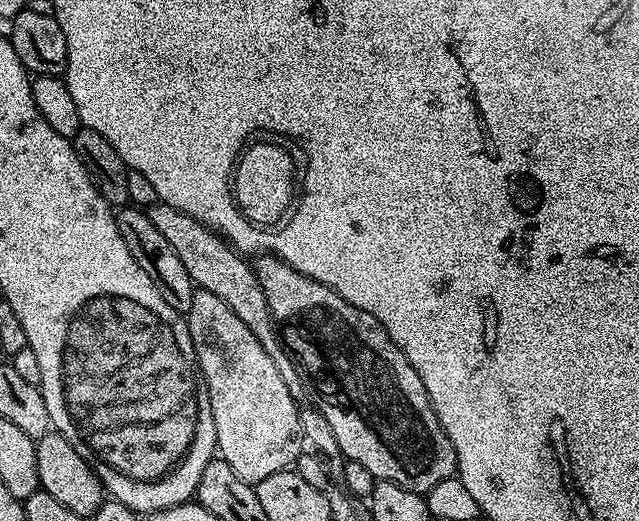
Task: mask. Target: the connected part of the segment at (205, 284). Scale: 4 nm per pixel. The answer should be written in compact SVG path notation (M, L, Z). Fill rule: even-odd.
M157 201L147 208L146 212L151 224L158 229L159 233L162 233L163 240L178 255L178 260L182 261L182 266L189 273L193 284L199 290L214 293L215 296L222 297L227 302L230 309L234 310L234 314L241 319L242 325L246 325L246 329L250 329L250 333L258 337L262 349L270 353L270 361L274 361L274 369L278 369L278 374L282 376L290 397L294 397L298 405L303 404L304 395L306 399L306 384L300 378L294 361L288 356L288 352L284 350L280 342L276 320L273 319L269 306L266 305L265 293L257 279L255 268L211 227L174 209L174 205Z

